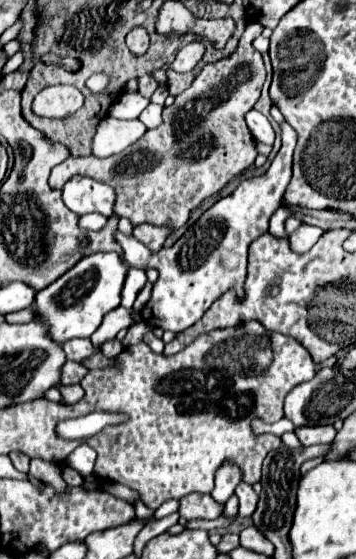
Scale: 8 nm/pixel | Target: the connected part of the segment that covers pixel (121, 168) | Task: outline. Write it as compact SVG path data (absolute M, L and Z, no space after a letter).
M250 22L240 39L238 48L228 58L206 64L202 72L196 76L196 80L192 82L192 86L184 90L182 94L178 94L172 106L164 108L162 112L164 122L156 130L148 130L146 136L138 140L138 144L132 144L118 156L110 156L110 158L96 158L96 156L68 158L60 166L52 168L50 186L62 190L64 180L70 180L70 176L74 174L88 176L88 178L106 182L108 186L116 190L118 198L114 204L114 212L118 216L126 216L134 226L144 222L154 226L170 226L174 230L184 226L188 220L188 214L194 208L198 208L202 200L220 192L234 176L242 174L254 164L254 158L258 154L256 142L244 122L244 116L248 110L252 110L252 106L260 98L260 90L266 78L262 56L250 44L252 38L261 35L263 29L264 27L258 22Z

